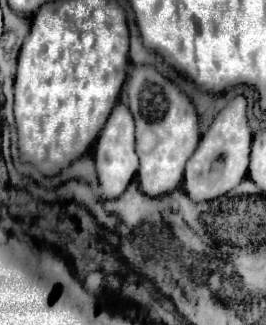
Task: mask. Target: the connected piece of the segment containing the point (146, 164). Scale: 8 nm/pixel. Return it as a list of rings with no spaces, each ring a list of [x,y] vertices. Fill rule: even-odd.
[[[152,66],[134,68],[126,82],[130,112],[136,120],[136,152],[140,156],[140,190],[158,198],[176,190],[184,180],[184,166],[200,142],[198,116],[186,94]]]

